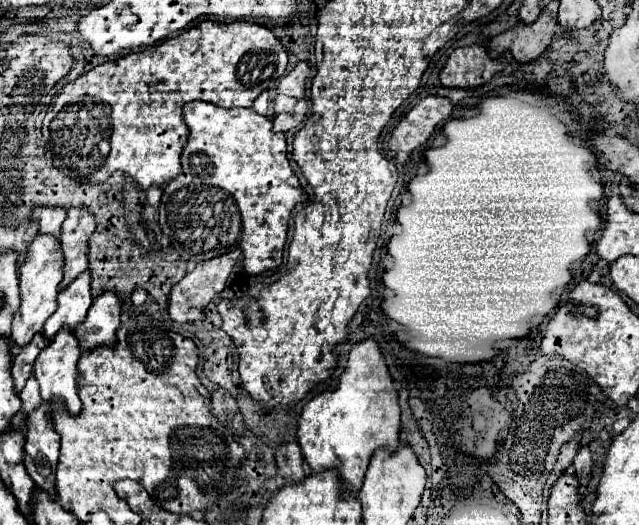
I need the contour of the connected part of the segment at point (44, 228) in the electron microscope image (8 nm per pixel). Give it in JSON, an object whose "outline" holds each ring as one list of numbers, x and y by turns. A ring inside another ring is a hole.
{"outline":[[41,208,37,210,37,222,39,222,39,234,55,236,59,238,61,234,61,224,65,218,65,210,61,208]]}

